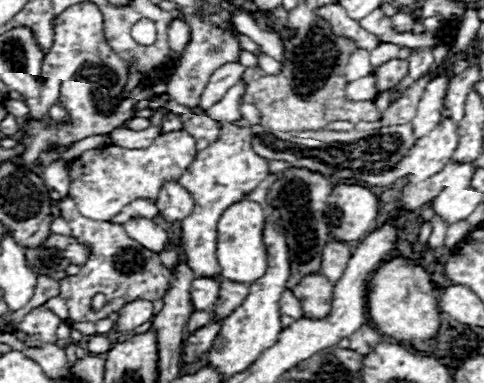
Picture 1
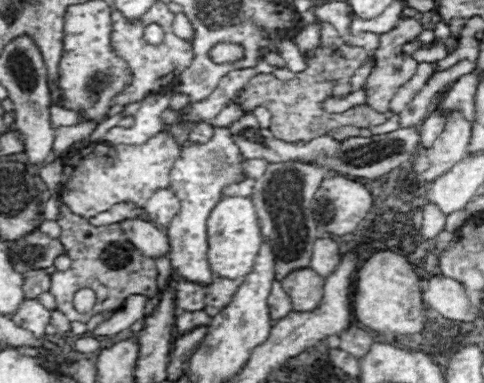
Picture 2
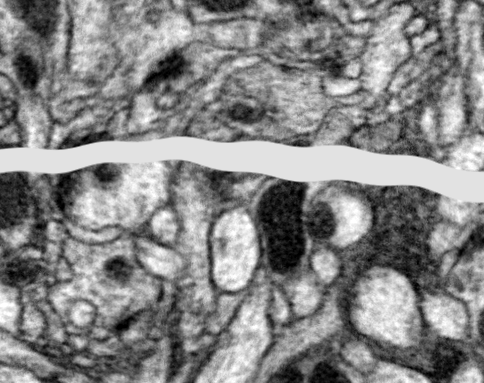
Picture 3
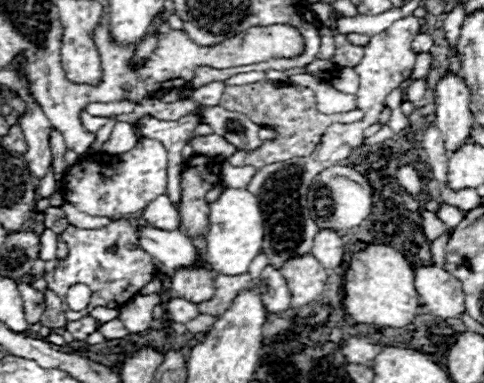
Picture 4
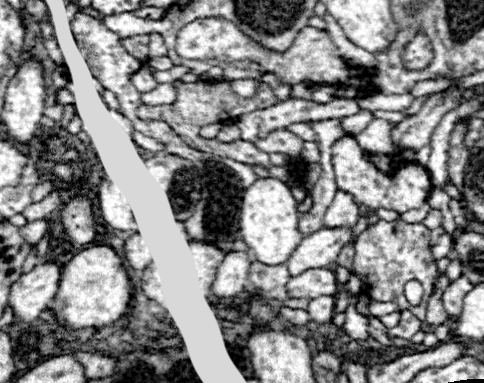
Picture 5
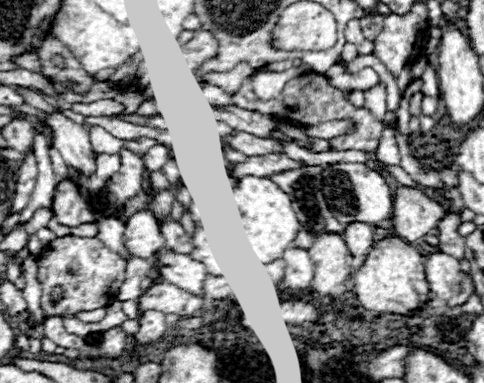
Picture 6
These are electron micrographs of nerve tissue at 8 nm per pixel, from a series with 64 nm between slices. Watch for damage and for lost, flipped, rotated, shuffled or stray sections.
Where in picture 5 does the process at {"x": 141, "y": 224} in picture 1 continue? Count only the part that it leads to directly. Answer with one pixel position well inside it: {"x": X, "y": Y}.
{"x": 321, "y": 248}

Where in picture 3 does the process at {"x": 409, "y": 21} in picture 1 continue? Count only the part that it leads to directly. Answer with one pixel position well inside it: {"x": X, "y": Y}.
{"x": 387, "y": 48}

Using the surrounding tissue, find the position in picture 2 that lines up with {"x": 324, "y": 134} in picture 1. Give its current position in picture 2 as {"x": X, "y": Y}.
{"x": 335, "y": 136}

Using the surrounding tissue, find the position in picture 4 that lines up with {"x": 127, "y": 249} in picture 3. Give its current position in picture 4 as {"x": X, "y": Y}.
{"x": 123, "y": 233}

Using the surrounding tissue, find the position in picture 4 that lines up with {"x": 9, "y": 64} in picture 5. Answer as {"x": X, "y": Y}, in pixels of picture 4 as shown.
{"x": 466, "y": 61}

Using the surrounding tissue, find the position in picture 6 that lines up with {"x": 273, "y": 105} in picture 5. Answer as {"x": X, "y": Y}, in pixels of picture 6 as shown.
{"x": 240, "y": 104}

